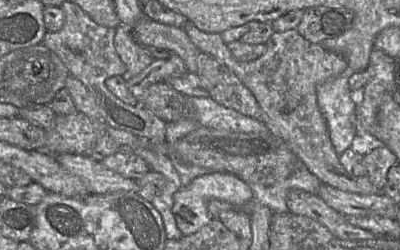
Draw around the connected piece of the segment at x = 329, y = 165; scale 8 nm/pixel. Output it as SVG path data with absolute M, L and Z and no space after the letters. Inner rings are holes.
M190 22L183 28L201 52L226 65L250 89L262 109L265 126L280 137L323 184L357 194L382 193L367 176L355 177L343 168L317 103L317 86L343 73L348 66L344 57L326 50L321 44L308 41L296 28L274 32L267 41L267 49L262 56L242 62L232 55L219 33L201 31Z

